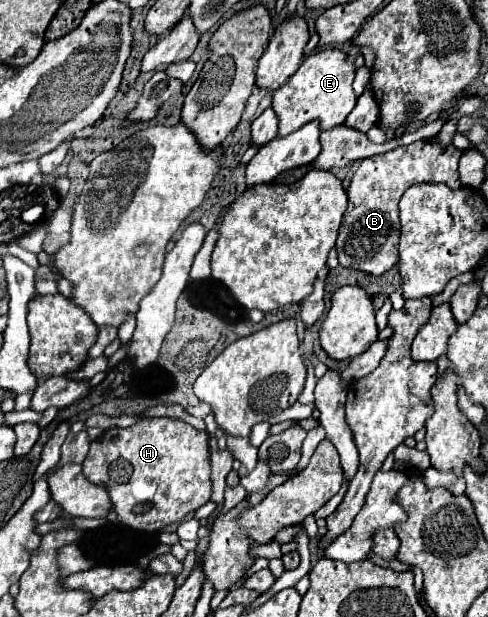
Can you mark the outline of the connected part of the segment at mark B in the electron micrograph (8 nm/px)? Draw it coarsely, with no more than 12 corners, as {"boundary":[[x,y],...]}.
{"boundary":[[416,141],[364,159],[348,187],[340,265],[398,263],[410,185],[462,187],[462,149]]}

